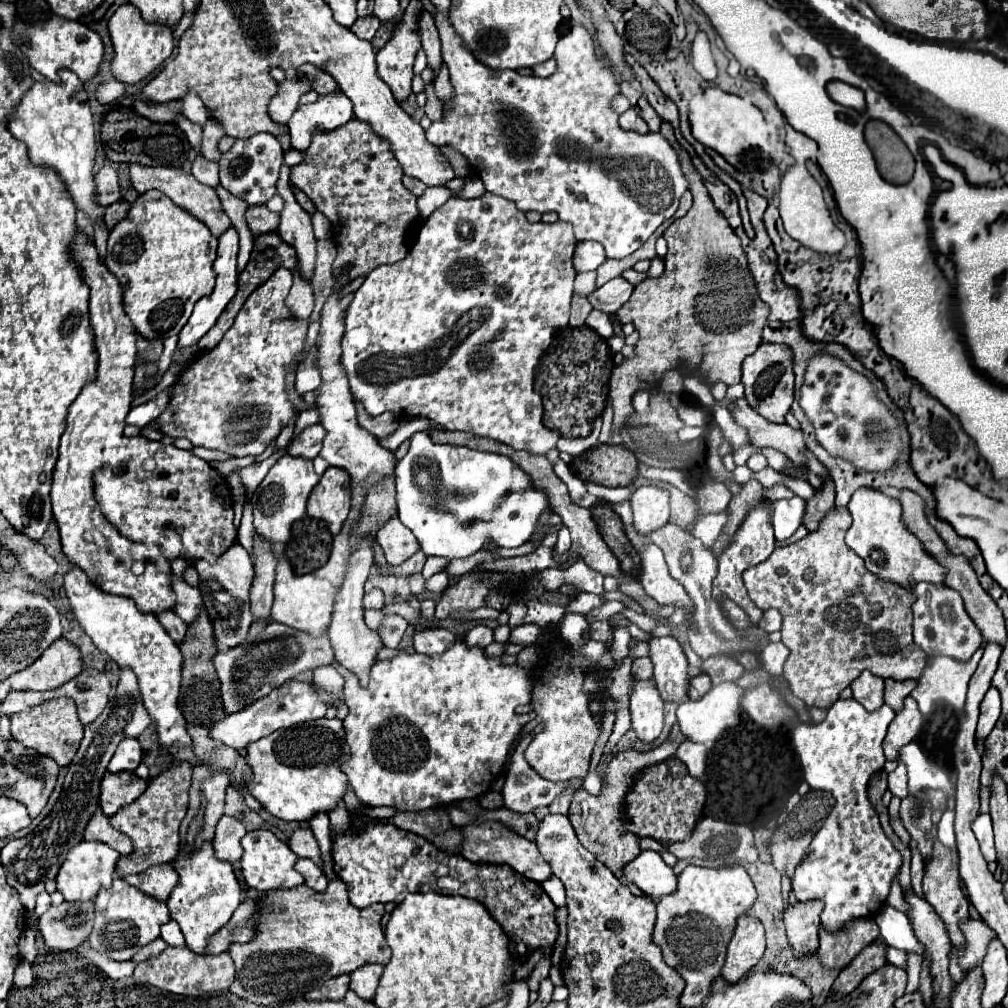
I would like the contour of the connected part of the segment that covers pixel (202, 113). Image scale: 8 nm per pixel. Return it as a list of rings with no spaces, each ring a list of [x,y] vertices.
[[[187,91],[187,95],[185,95],[185,97],[179,97],[179,101],[183,103],[181,111],[183,111],[183,115],[185,115],[189,121],[193,121],[193,123],[197,123],[197,125],[203,125],[203,123],[209,119],[209,111],[207,111],[205,105],[201,103],[201,99],[195,95],[195,91]]]

